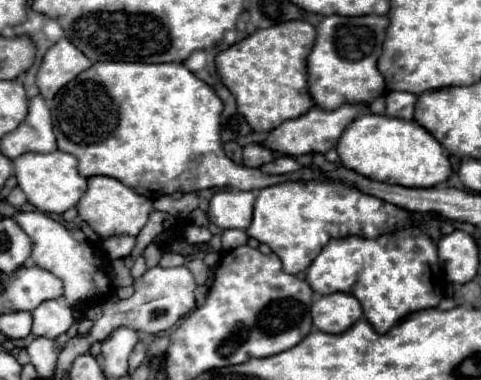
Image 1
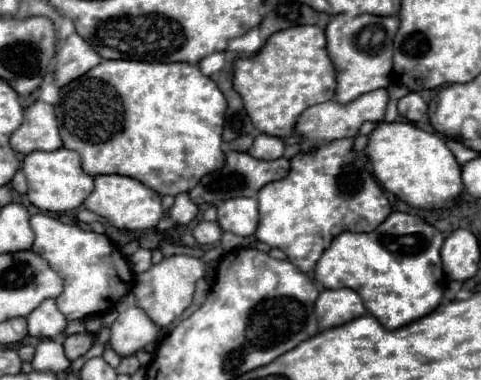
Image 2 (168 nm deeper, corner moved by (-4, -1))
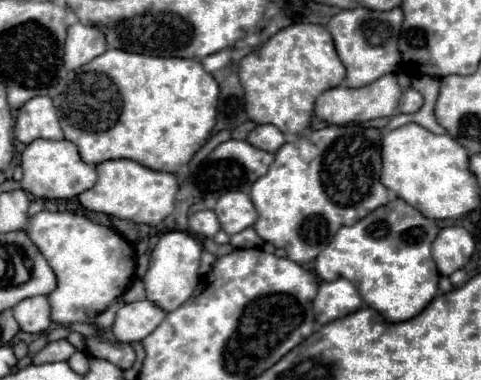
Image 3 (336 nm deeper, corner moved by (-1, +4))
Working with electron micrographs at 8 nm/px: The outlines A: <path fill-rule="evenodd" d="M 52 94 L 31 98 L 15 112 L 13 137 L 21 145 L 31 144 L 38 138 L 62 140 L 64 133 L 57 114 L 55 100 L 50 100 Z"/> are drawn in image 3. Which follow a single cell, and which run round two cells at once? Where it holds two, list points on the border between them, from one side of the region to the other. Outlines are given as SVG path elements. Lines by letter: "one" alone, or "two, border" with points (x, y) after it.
A: one

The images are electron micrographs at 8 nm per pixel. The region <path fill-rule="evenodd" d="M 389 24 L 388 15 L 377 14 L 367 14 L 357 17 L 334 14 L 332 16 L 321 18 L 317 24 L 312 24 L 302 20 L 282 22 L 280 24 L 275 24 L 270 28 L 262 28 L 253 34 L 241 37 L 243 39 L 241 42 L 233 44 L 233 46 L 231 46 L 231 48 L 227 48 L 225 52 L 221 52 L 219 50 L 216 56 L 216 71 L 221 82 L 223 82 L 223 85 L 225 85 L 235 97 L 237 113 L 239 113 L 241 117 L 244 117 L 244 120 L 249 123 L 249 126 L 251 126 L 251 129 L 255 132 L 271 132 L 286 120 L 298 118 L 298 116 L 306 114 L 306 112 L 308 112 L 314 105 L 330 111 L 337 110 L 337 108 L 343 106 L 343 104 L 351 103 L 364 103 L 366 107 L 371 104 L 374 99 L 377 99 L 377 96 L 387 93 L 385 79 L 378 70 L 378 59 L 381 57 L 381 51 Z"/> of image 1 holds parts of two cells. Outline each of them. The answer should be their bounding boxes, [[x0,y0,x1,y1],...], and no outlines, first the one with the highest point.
[[307,14,389,110],[216,20,315,133]]

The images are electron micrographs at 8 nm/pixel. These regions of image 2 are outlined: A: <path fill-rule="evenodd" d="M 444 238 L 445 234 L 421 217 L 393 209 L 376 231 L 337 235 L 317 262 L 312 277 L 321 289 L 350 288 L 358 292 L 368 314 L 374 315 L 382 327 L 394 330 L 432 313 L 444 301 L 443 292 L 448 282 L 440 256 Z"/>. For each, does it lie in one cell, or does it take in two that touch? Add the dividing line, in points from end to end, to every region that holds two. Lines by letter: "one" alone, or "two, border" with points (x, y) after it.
A: one

